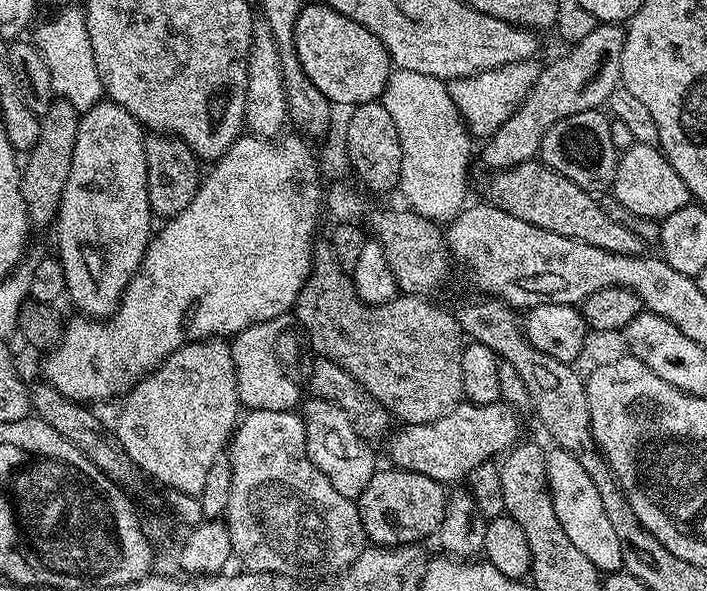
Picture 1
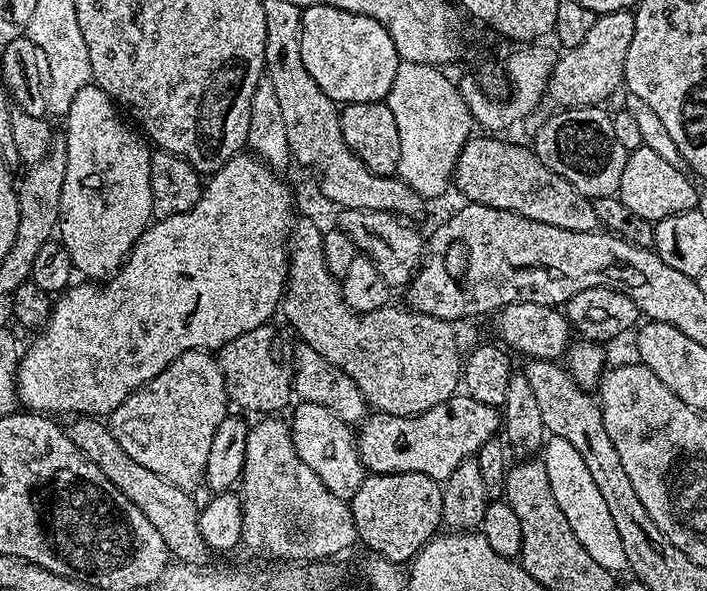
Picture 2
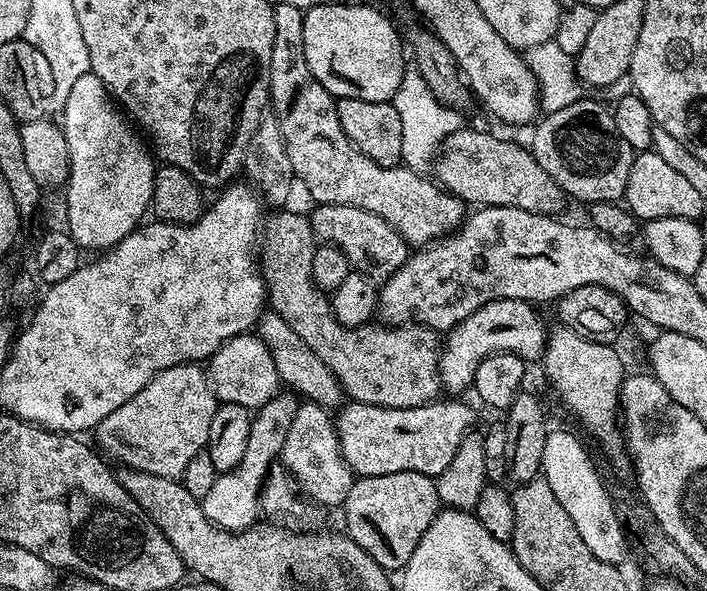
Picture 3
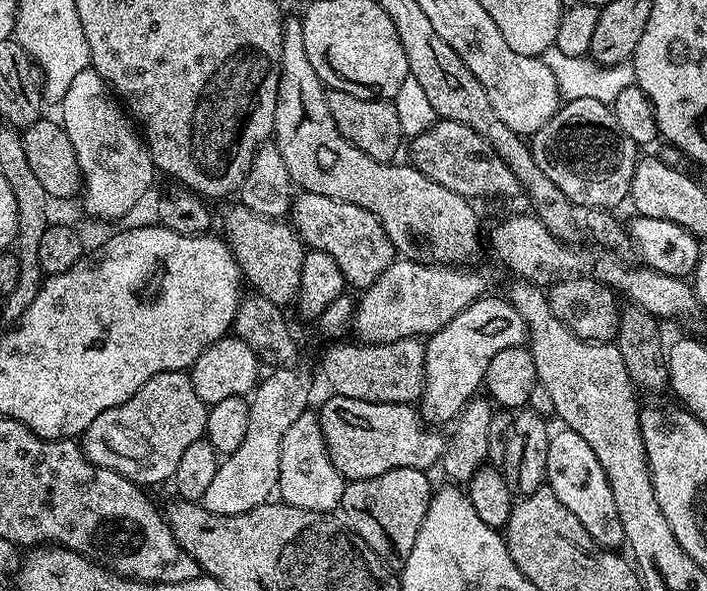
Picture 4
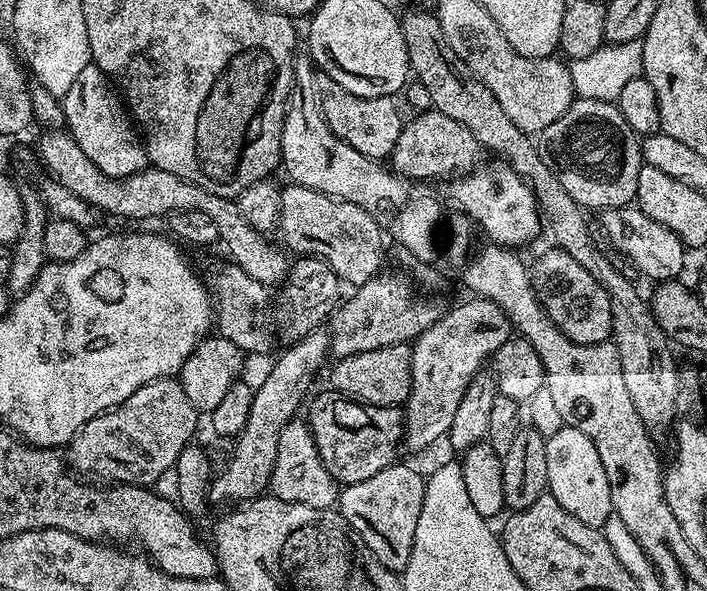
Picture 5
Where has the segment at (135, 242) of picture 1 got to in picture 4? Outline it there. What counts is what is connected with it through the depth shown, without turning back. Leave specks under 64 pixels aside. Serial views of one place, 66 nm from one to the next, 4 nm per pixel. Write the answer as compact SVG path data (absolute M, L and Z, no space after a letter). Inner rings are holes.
M90 66L75 75L74 82L70 83L70 88L63 98L62 108L64 108L62 117L64 129L70 138L70 146L74 146L74 154L78 154L85 210L100 220L122 219L147 194L148 187L152 184L154 165L147 144L134 127L129 113L121 107L117 97L110 91L109 84Z

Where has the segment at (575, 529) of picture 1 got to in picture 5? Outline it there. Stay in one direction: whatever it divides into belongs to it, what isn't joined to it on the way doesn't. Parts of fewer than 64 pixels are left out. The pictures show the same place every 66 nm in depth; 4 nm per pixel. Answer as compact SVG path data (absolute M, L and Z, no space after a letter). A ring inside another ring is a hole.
M565 426L551 433L545 442L546 474L548 475L547 491L574 518L593 526L604 526L608 516L613 515L612 491L606 478L606 470L602 470L602 458L598 458L598 450L594 450L594 442L582 434L574 426Z

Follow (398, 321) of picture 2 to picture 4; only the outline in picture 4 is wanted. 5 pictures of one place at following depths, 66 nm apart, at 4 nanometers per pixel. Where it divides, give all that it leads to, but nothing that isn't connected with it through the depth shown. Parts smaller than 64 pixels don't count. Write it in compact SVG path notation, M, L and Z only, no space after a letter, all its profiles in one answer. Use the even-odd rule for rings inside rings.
M234 202L224 208L222 236L240 266L241 277L247 283L249 280L259 295L281 306L295 301L300 293L306 245L287 219L260 216L241 202ZM419 339L385 344L332 342L324 352L324 376L337 396L375 404L412 404L424 392L424 344Z

